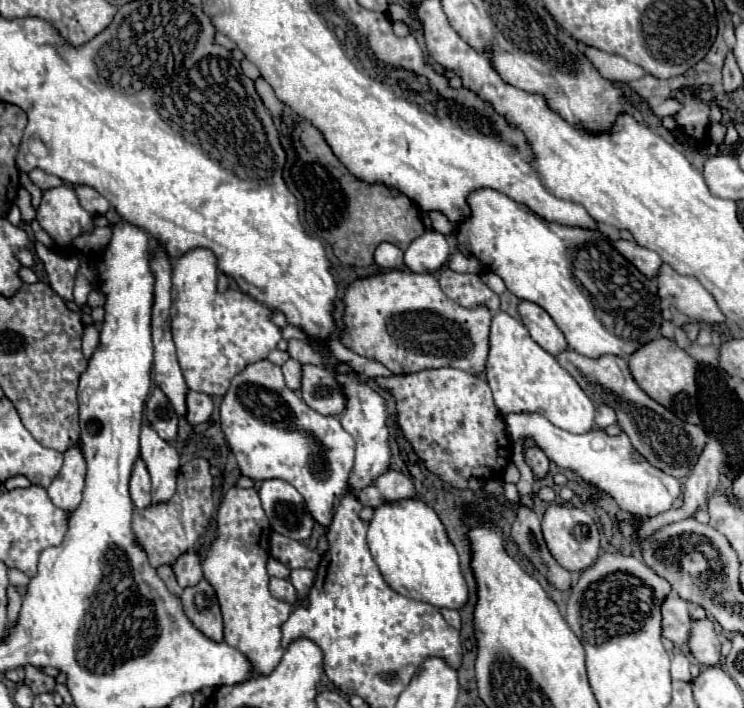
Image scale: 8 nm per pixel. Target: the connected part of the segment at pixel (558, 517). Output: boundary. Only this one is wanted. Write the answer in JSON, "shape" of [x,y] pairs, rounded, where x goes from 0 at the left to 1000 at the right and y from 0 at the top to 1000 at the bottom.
{"shape":[[[739,713],[728,733],[728,753],[745,790],[763,806],[790,804],[806,781],[806,753],[798,733],[782,719],[761,719],[758,713]]]}

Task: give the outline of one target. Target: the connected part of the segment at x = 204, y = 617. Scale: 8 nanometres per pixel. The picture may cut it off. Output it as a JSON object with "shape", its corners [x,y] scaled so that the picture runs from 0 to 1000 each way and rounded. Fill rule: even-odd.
{"shape":[[[272,818],[266,826],[250,829],[245,838],[245,852],[247,860],[253,863],[253,871],[280,897],[282,903],[298,905],[298,869],[296,869],[296,855],[288,838],[288,829]]]}

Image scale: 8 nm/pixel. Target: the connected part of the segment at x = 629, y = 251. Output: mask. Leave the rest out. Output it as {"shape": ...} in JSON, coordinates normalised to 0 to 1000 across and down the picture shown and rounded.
{"shape":[[[825,340],[825,349],[866,388],[871,388],[871,394],[882,394],[884,383],[890,377],[890,366],[884,363],[884,357],[860,349],[855,340]]]}

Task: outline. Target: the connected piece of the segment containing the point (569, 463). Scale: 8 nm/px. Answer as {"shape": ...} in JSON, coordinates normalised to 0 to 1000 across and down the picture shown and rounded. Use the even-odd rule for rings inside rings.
{"shape":[[[683,583],[677,586],[680,612],[688,626],[699,620],[715,620],[739,651],[745,651],[755,662],[772,665],[788,682],[801,685],[812,696],[817,696],[833,719],[860,727],[879,730],[903,716],[903,708],[914,699],[914,679],[903,671],[874,657],[847,626],[847,620],[836,612],[831,617],[820,617],[812,606],[798,606],[785,614],[763,612],[747,600],[742,600],[734,589],[723,583]]]}

